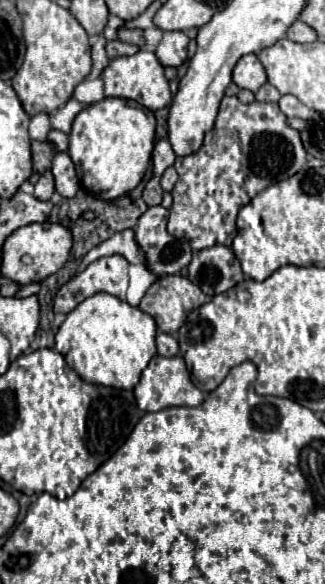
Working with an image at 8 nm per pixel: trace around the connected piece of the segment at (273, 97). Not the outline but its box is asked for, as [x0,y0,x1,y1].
[255,82,281,102]

